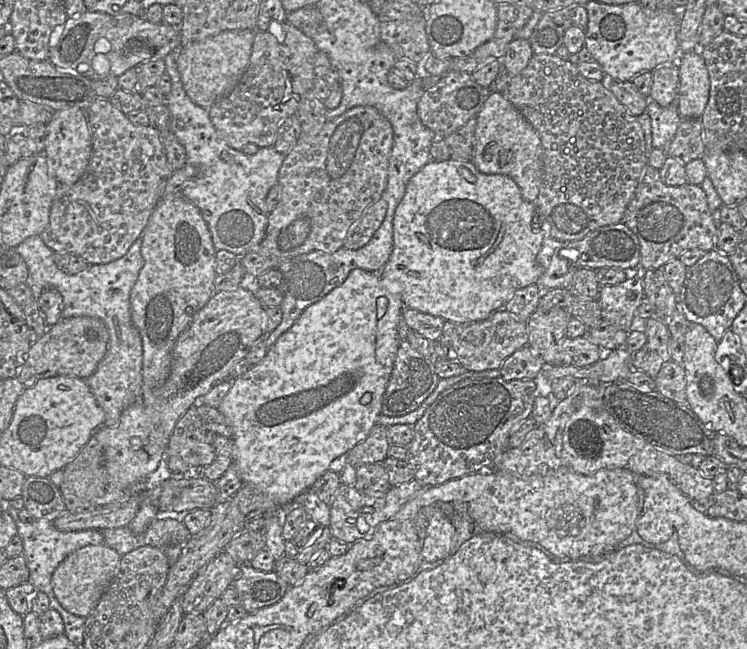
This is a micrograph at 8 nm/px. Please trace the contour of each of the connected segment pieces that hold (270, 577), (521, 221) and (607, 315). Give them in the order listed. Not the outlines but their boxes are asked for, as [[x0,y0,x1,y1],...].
[[231,563,290,614],[379,160,549,323],[598,270,644,330]]

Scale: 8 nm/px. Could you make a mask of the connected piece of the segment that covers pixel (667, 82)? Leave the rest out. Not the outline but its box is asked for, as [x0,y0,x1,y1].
[649,57,680,106]

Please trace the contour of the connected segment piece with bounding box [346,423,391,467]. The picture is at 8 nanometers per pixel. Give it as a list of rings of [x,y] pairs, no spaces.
[[[376,423],[362,442],[347,451],[346,461],[355,467],[361,464],[382,463],[387,458],[390,445],[387,427]]]

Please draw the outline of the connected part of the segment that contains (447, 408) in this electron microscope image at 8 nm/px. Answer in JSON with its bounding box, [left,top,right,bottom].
[407,378,535,487]

